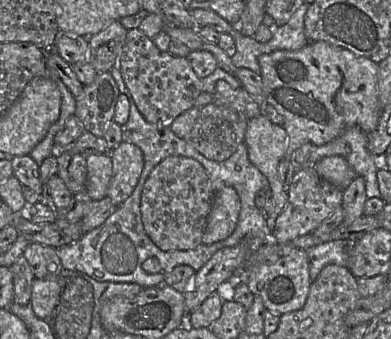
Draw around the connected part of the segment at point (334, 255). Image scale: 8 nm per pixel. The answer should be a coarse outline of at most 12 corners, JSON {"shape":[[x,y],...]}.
{"shape":[[328,241],[306,250],[311,282],[328,264],[348,268],[356,241]]}

